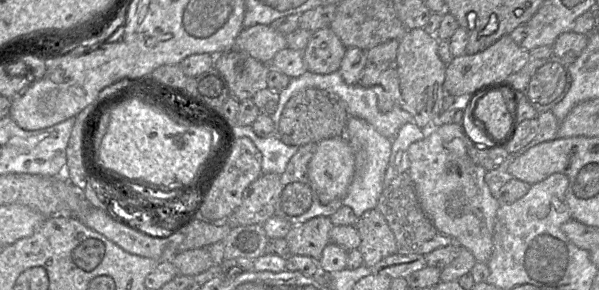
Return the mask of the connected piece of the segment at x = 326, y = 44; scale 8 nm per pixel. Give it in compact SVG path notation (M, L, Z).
M330 27L312 32L302 51L306 70L318 74L338 71L346 49Z

